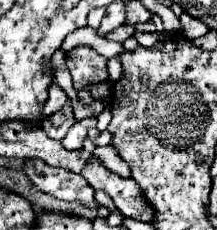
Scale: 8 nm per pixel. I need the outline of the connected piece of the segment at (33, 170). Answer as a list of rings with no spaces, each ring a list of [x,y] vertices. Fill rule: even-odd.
[[[27,160],[23,172],[45,194],[67,202],[81,202],[89,208],[95,206],[91,184],[65,168],[51,168],[47,164],[41,164],[41,160]]]

